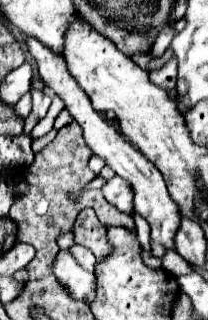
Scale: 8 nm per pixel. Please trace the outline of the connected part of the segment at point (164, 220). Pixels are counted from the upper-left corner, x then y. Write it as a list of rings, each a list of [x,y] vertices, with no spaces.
[[[25,37],[25,41],[27,41],[31,55],[37,57],[37,67],[39,67],[39,73],[41,73],[45,85],[49,89],[53,89],[59,97],[63,97],[65,109],[83,127],[83,137],[85,137],[89,149],[95,155],[99,155],[101,159],[105,159],[107,165],[117,175],[127,179],[131,183],[131,187],[135,189],[135,211],[151,225],[151,253],[155,257],[163,257],[167,251],[175,251],[175,233],[179,231],[181,213],[165,187],[161,171],[151,161],[147,161],[141,151],[137,151],[131,143],[127,143],[123,139],[123,135],[117,133],[117,129],[111,123],[107,123],[107,119],[101,113],[97,113],[93,109],[87,93],[83,93],[83,89],[79,89],[79,85],[73,81],[71,73],[67,73],[67,65],[65,65],[63,57],[55,55],[51,49],[47,49],[43,43],[39,43],[33,37]]]

